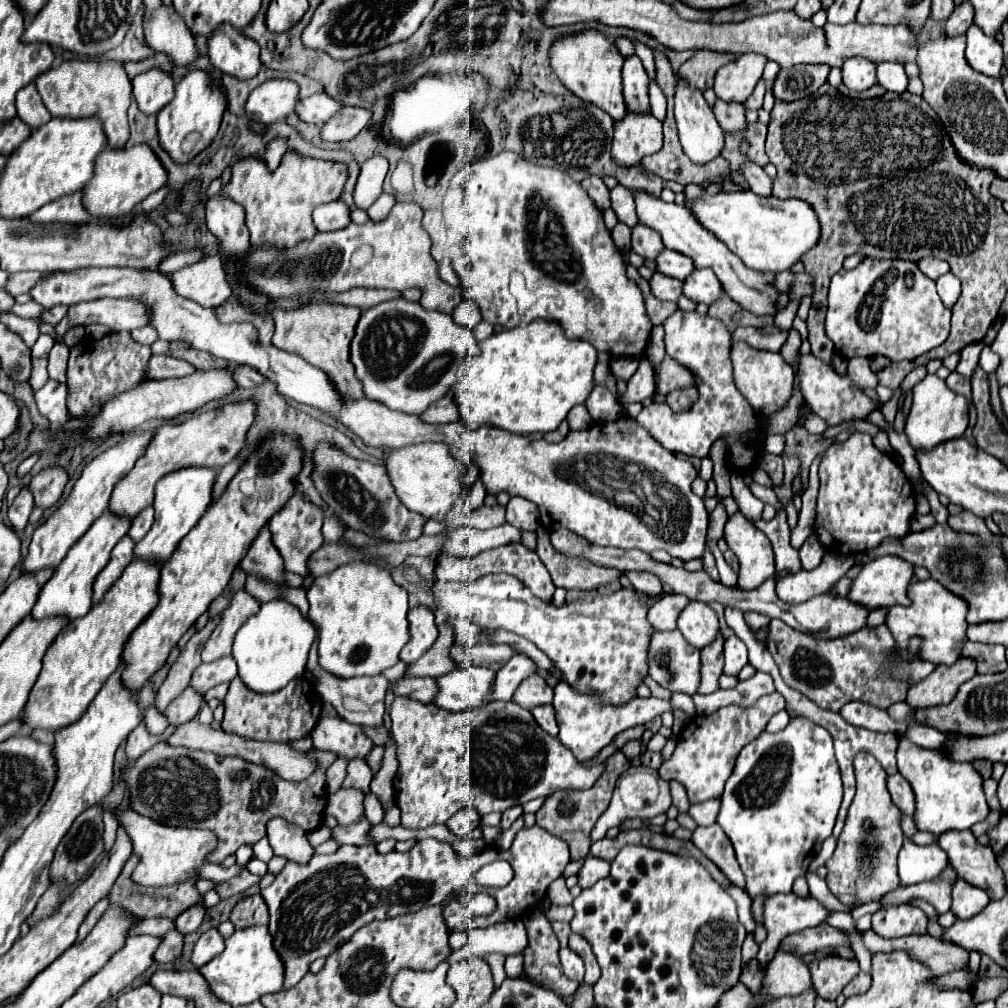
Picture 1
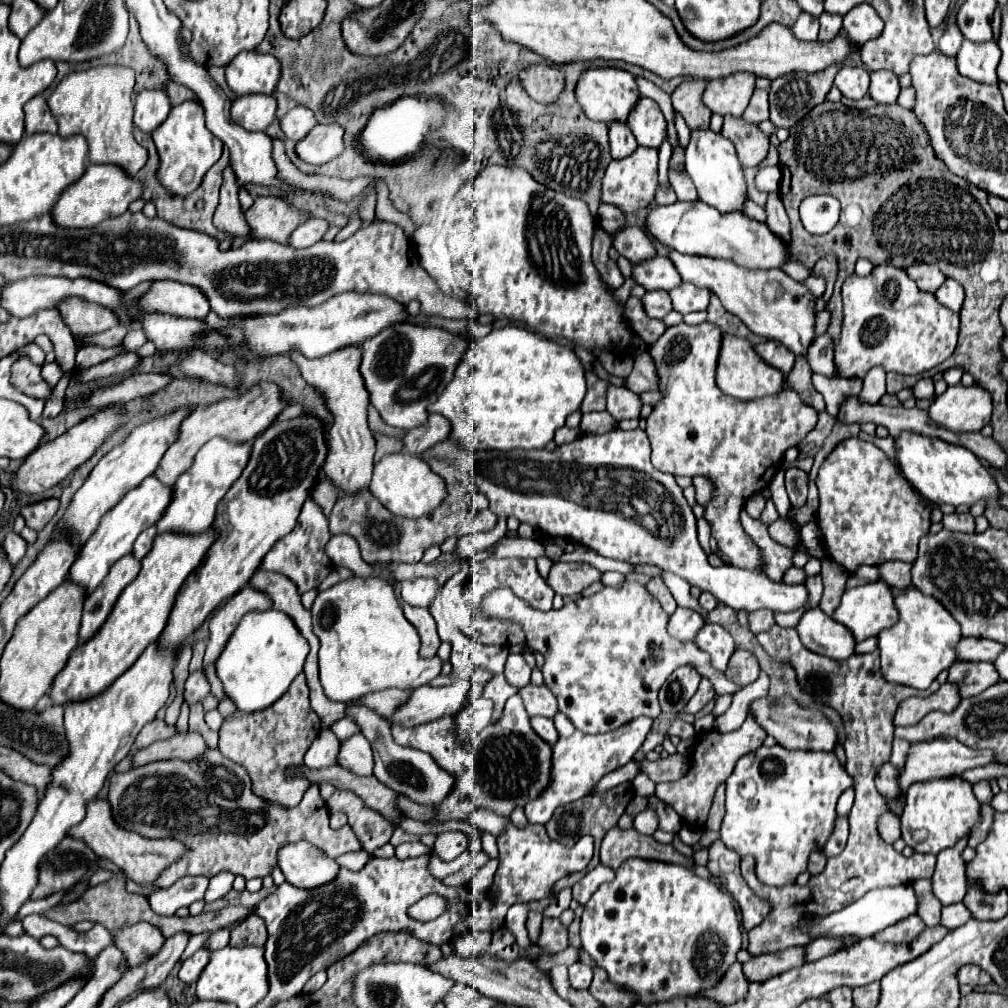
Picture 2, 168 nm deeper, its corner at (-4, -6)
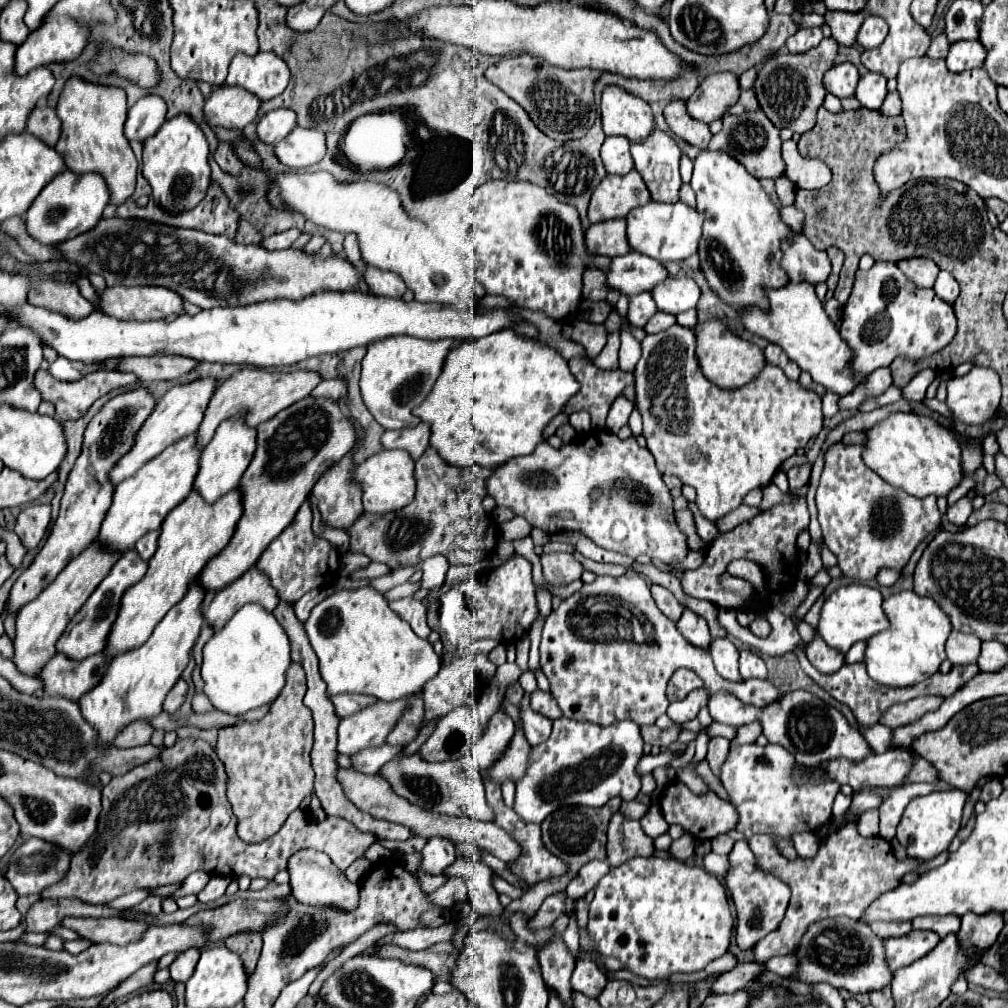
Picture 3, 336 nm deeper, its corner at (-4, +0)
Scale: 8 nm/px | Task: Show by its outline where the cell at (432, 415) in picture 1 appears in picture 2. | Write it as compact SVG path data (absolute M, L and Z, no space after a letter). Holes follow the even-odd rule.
M431 414L429 420L427 420L427 424L405 432L405 436L401 438L401 442L403 442L403 446L405 446L405 450L409 454L421 456L425 450L433 448L437 442L447 440L449 432L451 432L449 422L441 414Z

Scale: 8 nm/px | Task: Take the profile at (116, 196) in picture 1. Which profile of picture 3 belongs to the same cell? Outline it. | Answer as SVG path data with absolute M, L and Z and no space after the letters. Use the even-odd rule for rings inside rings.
M65 170L57 174L47 188L35 198L31 204L27 216L25 216L25 226L27 232L39 240L41 244L59 244L67 238L75 238L81 232L91 230L91 226L97 224L101 218L105 206L109 204L109 188L99 174L75 174L71 170Z

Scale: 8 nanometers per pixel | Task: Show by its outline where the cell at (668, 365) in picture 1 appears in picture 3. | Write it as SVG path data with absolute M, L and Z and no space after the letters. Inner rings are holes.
M571 358L569 368L581 384L581 390L567 402L563 412L571 414L577 410L587 410L591 414L593 430L603 430L609 406L623 392L625 386L635 384L635 374L621 368L601 370L585 358Z

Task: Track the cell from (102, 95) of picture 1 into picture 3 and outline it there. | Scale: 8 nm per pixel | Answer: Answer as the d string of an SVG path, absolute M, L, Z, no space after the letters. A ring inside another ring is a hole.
M71 76L57 102L57 116L63 122L57 150L63 154L67 168L79 174L97 172L105 178L111 190L111 204L123 204L135 190L139 162L123 134L127 120L127 94L119 86L87 82L81 76Z

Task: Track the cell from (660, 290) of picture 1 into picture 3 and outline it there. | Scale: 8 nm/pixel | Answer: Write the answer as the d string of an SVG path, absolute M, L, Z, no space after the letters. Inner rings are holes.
M643 292L643 294L631 296L627 318L629 318L629 322L633 326L645 326L655 312L657 312L657 304L655 304L651 292Z

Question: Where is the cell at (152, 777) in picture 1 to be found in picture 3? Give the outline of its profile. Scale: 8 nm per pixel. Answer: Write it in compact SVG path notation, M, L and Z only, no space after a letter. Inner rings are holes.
M177 740L171 748L163 750L159 758L153 758L131 772L123 776L113 776L111 782L103 788L103 810L99 816L97 832L91 836L91 840L83 846L83 850L73 854L71 870L67 876L57 882L55 886L49 886L41 892L43 898L79 898L89 904L107 904L113 898L137 890L137 888L153 888L161 884L179 884L183 878L187 878L195 870L205 870L207 874L221 874L221 876L249 876L249 878L267 878L273 880L273 876L279 870L287 868L287 860L295 850L301 848L315 848L323 850L331 856L335 866L339 870L345 870L353 860L365 854L365 850L375 842L373 834L365 834L357 830L351 822L343 818L325 818L323 822L313 824L307 820L305 810L297 808L289 814L283 828L267 838L261 844L249 844L237 836L237 818L235 814L221 818L217 826L213 826L213 814L217 808L225 808L229 814L231 804L227 800L227 772L225 764L219 760L215 748L207 744L205 740Z

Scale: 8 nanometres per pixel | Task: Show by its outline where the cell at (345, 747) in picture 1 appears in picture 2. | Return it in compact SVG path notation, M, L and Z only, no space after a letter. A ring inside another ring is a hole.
M363 734L351 736L347 742L341 744L339 750L339 764L357 776L371 776L373 774L373 752L371 744Z

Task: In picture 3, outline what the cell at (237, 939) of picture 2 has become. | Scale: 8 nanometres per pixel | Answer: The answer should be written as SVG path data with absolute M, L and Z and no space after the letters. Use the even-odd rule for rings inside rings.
M239 932L235 936L229 936L225 940L225 946L243 958L243 962L247 966L247 974L251 974L251 970L255 970L255 964L259 960L261 946L263 946L259 932Z

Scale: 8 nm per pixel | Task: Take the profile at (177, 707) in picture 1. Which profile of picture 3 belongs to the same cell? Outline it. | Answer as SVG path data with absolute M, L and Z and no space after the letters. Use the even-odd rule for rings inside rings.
M137 720L137 722L131 722L123 728L123 732L115 738L115 746L117 748L131 748L131 746L147 744L151 740L151 734L153 734L153 726L149 722Z

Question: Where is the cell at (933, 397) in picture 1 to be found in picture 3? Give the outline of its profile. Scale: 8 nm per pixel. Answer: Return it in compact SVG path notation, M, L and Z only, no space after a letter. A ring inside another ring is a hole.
M973 366L969 374L947 382L947 408L963 424L989 422L1001 400L1001 382L995 370Z

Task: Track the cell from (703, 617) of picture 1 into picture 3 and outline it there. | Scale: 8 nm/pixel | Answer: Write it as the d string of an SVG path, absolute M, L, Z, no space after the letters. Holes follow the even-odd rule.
M713 638L709 644L709 652L713 656L715 668L717 672L725 678L725 680L741 680L741 674L737 670L737 658L739 658L739 650L735 648L735 644L729 638Z

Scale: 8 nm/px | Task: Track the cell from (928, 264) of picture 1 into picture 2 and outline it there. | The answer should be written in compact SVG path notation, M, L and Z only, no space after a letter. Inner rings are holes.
M913 264L905 272L923 292L935 292L945 282L945 276L935 264Z

